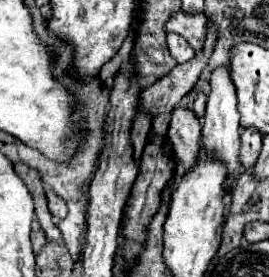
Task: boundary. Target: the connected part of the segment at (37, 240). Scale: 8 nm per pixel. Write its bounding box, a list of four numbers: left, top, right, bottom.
[32,221,46,253]

